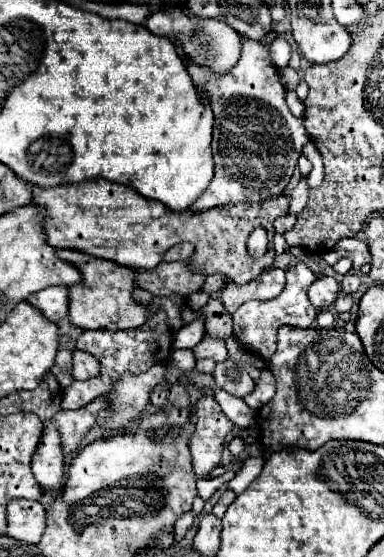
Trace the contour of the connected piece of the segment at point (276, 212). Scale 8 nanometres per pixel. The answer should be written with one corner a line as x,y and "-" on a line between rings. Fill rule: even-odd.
87,181
81,185
63,187
33,187
33,203
47,209
47,243
53,247
79,249
93,257
109,259
133,269
153,269
163,261
169,247
181,241
195,245
191,257
191,271
201,275
225,275
235,285
245,285
259,277
263,271
273,267
275,249
269,247
267,255
261,259
251,259
247,255
245,243
249,233
263,225
273,237
273,221
289,213
289,195
279,195
271,201
259,203
229,203
223,207
213,207
207,211
171,211
163,203
139,195
129,185
119,185
111,181

